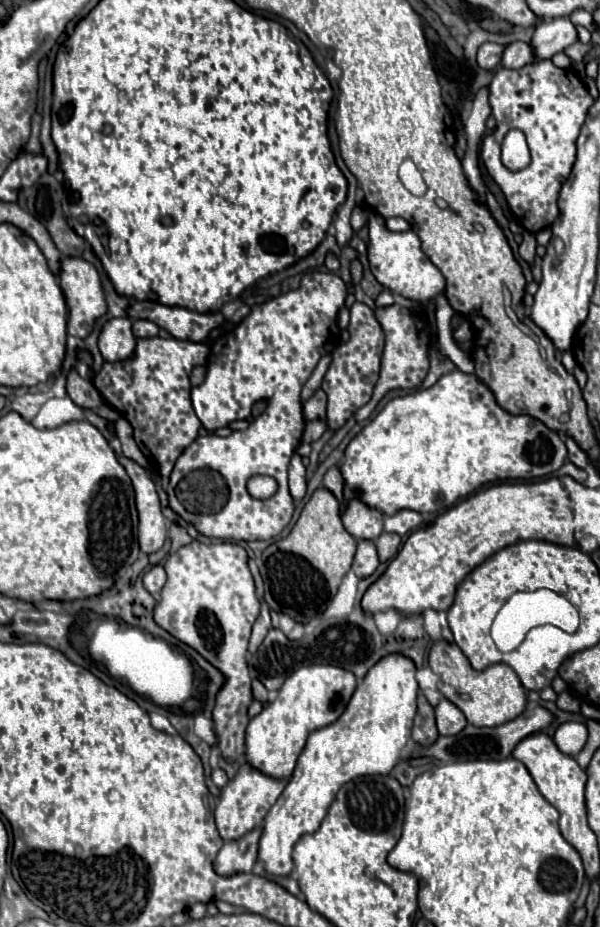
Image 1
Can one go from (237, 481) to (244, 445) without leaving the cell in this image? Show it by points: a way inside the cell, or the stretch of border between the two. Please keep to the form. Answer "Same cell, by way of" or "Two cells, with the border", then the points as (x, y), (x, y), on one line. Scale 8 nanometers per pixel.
Same cell, by way of (242, 464)

